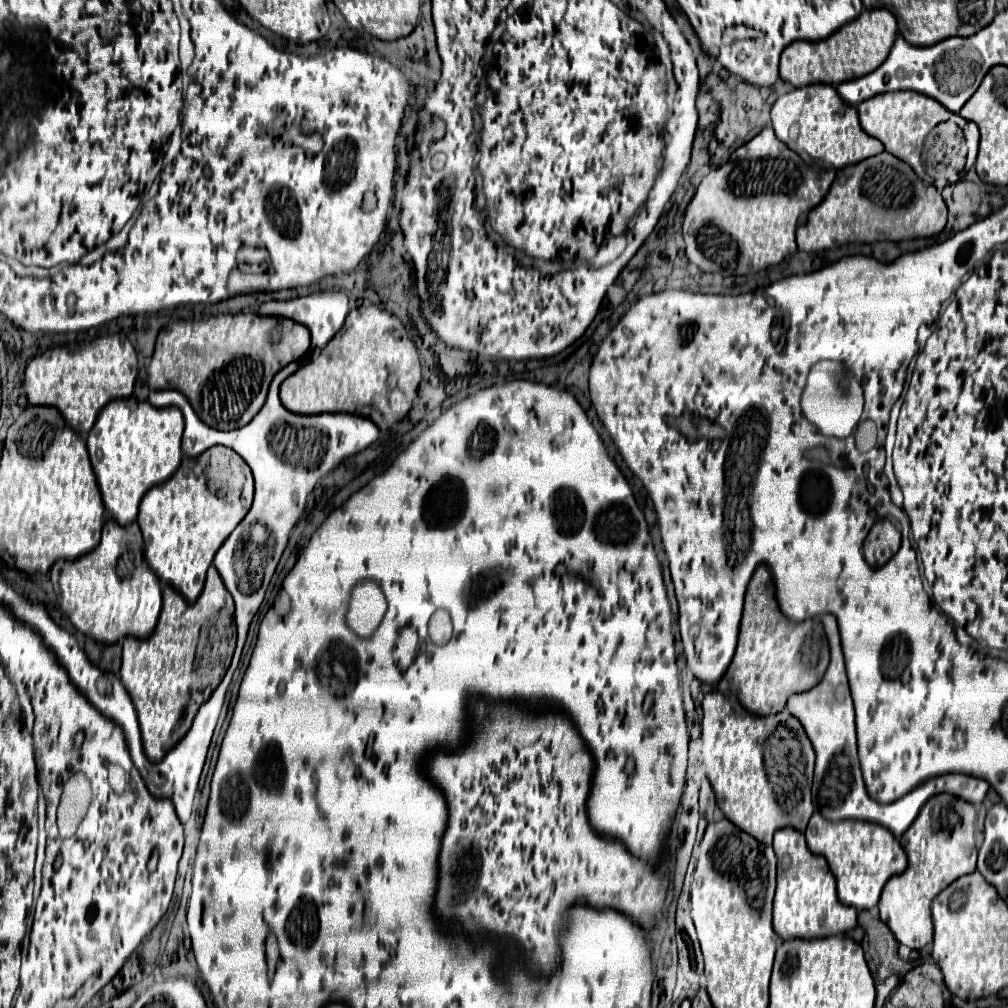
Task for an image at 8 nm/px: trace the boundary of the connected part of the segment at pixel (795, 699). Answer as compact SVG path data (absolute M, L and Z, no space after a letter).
M825 614L823 616L823 628L825 634L829 638L829 646L831 646L831 664L823 676L823 680L807 690L807 692L799 692L789 696L787 700L787 710L803 724L809 740L813 742L815 754L817 754L817 766L815 766L815 776L817 780L813 780L813 796L815 796L815 806L817 810L827 818L827 820L845 820L845 818L855 818L855 820L867 820L867 822L875 822L885 826L887 830L893 832L895 838L901 838L901 834L911 826L911 822L917 818L919 808L935 794L939 792L949 792L953 796L961 796L963 800L971 802L971 804L979 804L985 800L989 784L981 778L975 776L967 776L967 774L943 774L937 778L931 778L927 782L923 782L921 786L917 786L913 792L909 792L907 796L899 798L897 802L891 804L879 804L875 800L869 798L863 778L861 778L861 770L859 770L859 760L857 760L857 740L855 740L855 712L853 712L853 700L851 700L851 692L849 692L849 684L847 684L847 674L845 674L845 660L843 660L843 652L841 652L841 640L839 640L839 630L837 630L837 620L833 614Z

